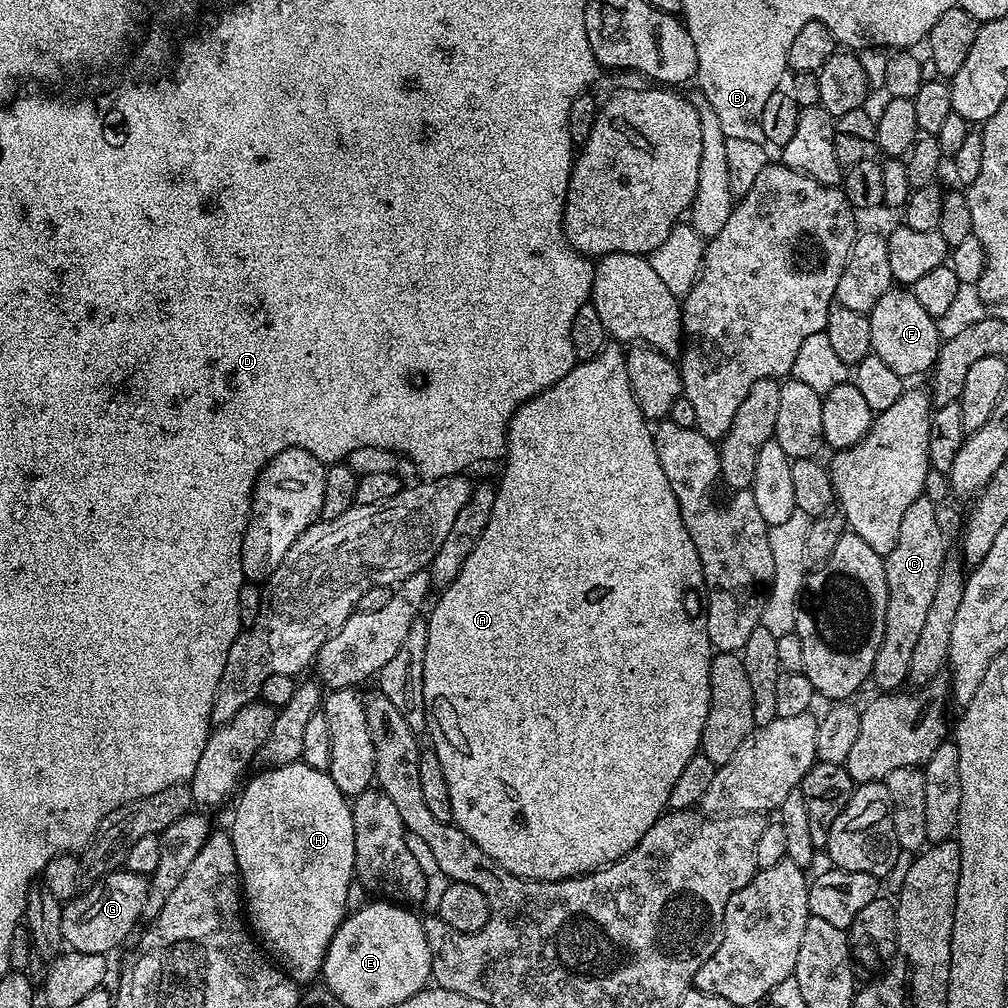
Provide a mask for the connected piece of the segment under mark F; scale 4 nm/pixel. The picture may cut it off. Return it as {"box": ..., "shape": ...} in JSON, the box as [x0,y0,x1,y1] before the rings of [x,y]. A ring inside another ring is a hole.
{"box":[867,287,942,378],"shape":[[[907,287],[889,288],[882,298],[878,298],[867,317],[870,322],[871,355],[882,358],[882,362],[886,362],[894,374],[905,378],[920,376],[923,372],[925,375],[935,364],[942,343],[940,328],[936,325],[939,324],[937,317],[926,314],[926,309]]]}

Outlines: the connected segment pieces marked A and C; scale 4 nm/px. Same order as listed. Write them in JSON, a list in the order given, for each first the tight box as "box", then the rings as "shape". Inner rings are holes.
[{"box":[424,346,714,880],"shape":[[[605,346],[593,360],[581,360],[573,363],[567,379],[557,378],[554,386],[542,390],[522,405],[512,416],[508,423],[508,446],[506,449],[508,465],[504,468],[500,480],[496,484],[496,497],[494,498],[494,510],[490,514],[490,522],[486,522],[486,530],[482,538],[478,538],[478,546],[470,550],[470,558],[462,562],[462,570],[458,570],[458,578],[450,582],[439,593],[436,605],[432,613],[427,613],[428,637],[426,638],[426,662],[424,663],[424,709],[428,715],[427,731],[432,731],[431,751],[438,754],[438,762],[442,762],[442,774],[446,776],[446,786],[450,786],[450,810],[452,820],[456,827],[460,828],[473,842],[494,862],[498,862],[510,874],[530,878],[531,880],[569,880],[571,876],[582,876],[585,872],[594,872],[605,865],[613,864],[621,860],[628,851],[654,826],[659,816],[663,816],[668,808],[670,790],[674,782],[678,782],[678,774],[686,762],[690,762],[692,756],[700,752],[700,739],[702,738],[702,726],[706,726],[706,714],[710,706],[710,662],[714,655],[713,649],[708,643],[708,634],[704,631],[703,619],[694,617],[688,613],[684,605],[684,595],[698,588],[700,576],[700,559],[698,550],[682,522],[682,514],[678,510],[678,498],[674,498],[674,490],[670,490],[670,482],[666,482],[666,474],[662,471],[662,462],[658,462],[658,450],[652,448],[653,429],[649,421],[644,419],[642,410],[632,393],[630,378],[626,374],[624,365],[626,356],[623,351],[612,346]]]},{"box":[870,495,946,690],"shape":[[[922,495],[910,507],[902,518],[902,527],[898,530],[898,542],[894,542],[894,550],[884,557],[886,570],[886,586],[888,601],[886,602],[886,630],[882,638],[882,646],[878,646],[878,654],[874,658],[874,666],[870,677],[871,683],[877,684],[880,690],[900,690],[905,687],[910,674],[910,661],[914,654],[914,645],[922,635],[922,625],[926,622],[926,614],[930,610],[930,602],[934,602],[934,590],[938,590],[938,574],[944,568],[946,551],[944,552],[944,528],[936,517],[938,506],[930,497]]]}]

